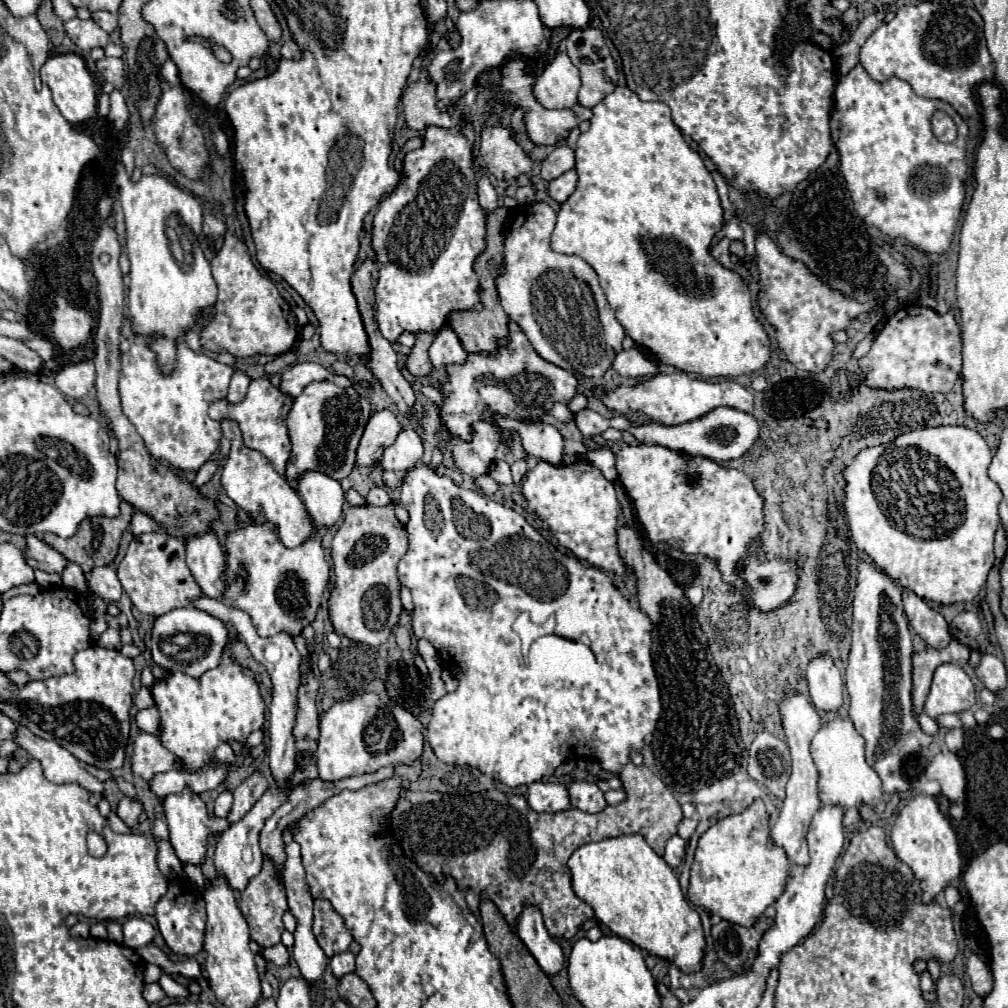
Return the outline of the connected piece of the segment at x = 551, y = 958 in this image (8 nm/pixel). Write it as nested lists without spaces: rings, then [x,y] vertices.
[[[532,906],[524,908],[524,912],[518,918],[516,932],[548,976],[554,976],[564,968],[562,948],[558,946],[558,942],[552,936],[548,936],[542,916],[536,908]]]

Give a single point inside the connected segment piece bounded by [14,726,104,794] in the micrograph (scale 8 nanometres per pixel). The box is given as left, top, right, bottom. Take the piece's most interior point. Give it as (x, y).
(59, 765)

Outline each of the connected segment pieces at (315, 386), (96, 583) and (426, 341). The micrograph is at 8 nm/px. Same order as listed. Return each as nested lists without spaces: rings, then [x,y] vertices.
[[[320,380],[320,382],[310,382],[304,392],[294,398],[294,404],[288,412],[286,418],[286,428],[288,428],[288,436],[290,436],[290,444],[292,444],[292,452],[290,452],[290,460],[286,464],[286,480],[292,488],[298,488],[298,480],[304,472],[316,470],[322,472],[334,480],[342,480],[346,478],[352,468],[354,468],[354,456],[356,456],[356,446],[360,442],[360,436],[364,432],[364,426],[370,418],[370,404],[364,404],[364,398],[350,386],[350,388],[340,388],[336,386],[332,380]]]
[[[108,564],[108,566],[100,566],[100,568],[94,568],[90,572],[90,580],[88,580],[88,586],[90,590],[100,596],[104,602],[118,602],[120,594],[122,594],[122,586],[116,578],[116,568],[114,564]]]
[[[416,334],[416,344],[412,348],[412,352],[408,354],[408,360],[406,360],[406,370],[412,374],[412,376],[426,376],[430,374],[432,366],[428,364],[428,346],[432,344],[434,336],[432,334]]]

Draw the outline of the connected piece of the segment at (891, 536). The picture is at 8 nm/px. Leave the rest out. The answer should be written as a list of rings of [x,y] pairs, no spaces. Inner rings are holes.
[[[966,426],[914,430],[898,436],[888,446],[862,450],[844,472],[844,510],[854,544],[896,584],[912,590],[922,600],[944,606],[970,602],[978,596],[994,566],[994,532],[1002,492],[988,476],[990,462],[992,454],[984,438]]]

